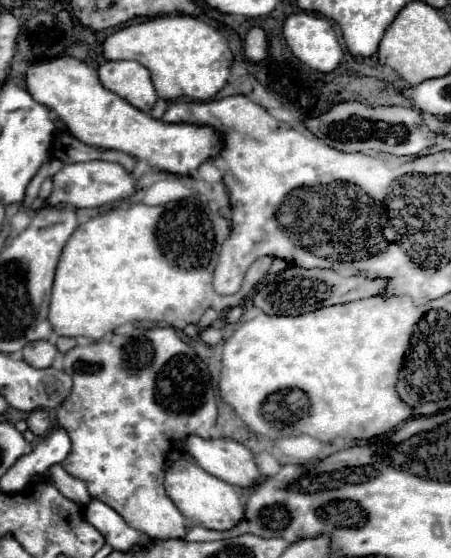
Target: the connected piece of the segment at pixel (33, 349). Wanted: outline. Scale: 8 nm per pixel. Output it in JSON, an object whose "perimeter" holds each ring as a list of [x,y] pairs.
{"perimeter":[[[34,341],[34,343],[26,345],[22,353],[24,353],[24,361],[30,363],[32,367],[46,369],[54,363],[58,349],[50,341]]]}

